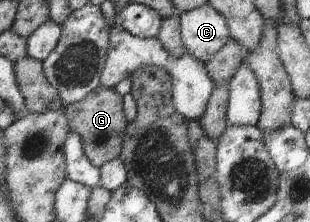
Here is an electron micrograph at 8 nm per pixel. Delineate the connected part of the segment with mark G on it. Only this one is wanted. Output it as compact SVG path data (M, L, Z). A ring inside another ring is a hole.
M98 85L84 100L65 106L62 110L70 131L76 131L83 140L83 151L88 160L100 168L105 162L121 155L122 136L127 127L123 111L123 96L113 88Z

